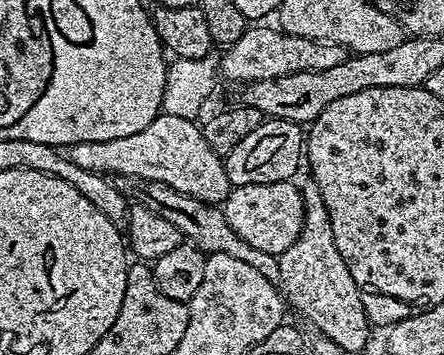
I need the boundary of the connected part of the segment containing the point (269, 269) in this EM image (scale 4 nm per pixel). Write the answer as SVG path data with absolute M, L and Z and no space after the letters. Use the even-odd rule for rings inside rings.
M146 183L146 196L144 202L152 213L160 213L160 217L165 217L180 229L183 240L189 241L198 247L206 255L215 255L216 253L228 253L228 257L240 257L240 261L252 265L252 269L260 269L268 281L275 285L280 284L280 273L278 272L278 256L272 253L264 253L264 249L255 249L228 225L228 217L221 206L213 203L205 203L196 197L188 197L188 193L180 193L163 183Z

